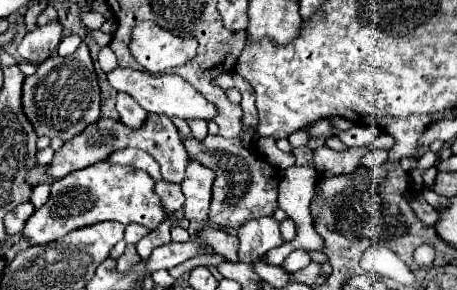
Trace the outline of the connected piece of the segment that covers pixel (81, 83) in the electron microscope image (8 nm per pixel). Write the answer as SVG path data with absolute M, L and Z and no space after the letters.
M86 43L74 51L74 55L60 57L52 55L44 61L38 71L24 79L22 83L22 111L32 123L36 135L60 137L68 141L70 137L84 131L88 125L98 121L100 117L100 87L98 77L88 53Z

